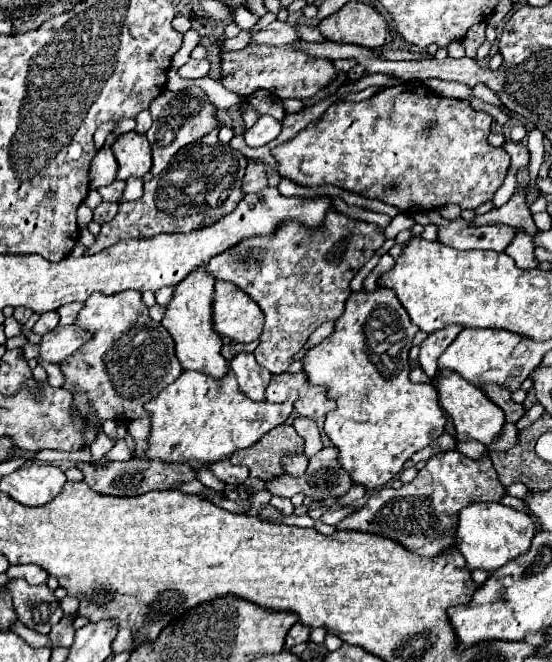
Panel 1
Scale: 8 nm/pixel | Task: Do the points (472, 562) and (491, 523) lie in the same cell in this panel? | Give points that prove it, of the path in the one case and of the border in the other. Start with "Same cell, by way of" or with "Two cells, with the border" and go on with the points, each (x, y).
Same cell, by way of (482, 543)

